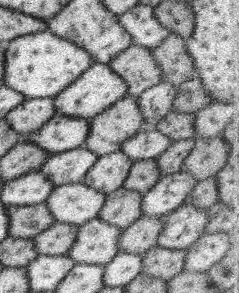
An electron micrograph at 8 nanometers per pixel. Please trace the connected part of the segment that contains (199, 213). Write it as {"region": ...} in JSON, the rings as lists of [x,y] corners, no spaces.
{"region":[[[182,205],[164,216],[164,226],[156,245],[165,249],[183,249],[193,245],[209,221],[206,210]]]}

